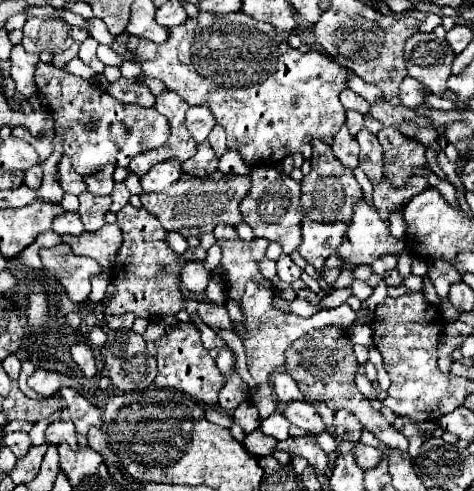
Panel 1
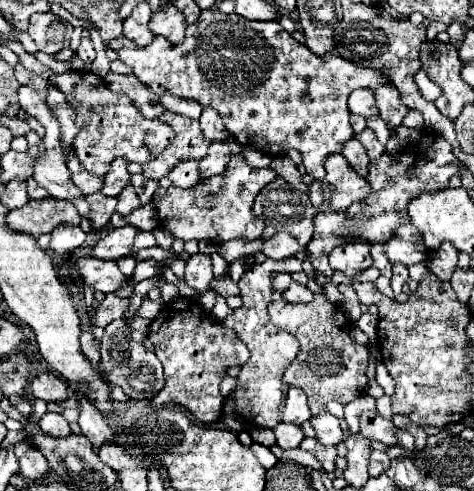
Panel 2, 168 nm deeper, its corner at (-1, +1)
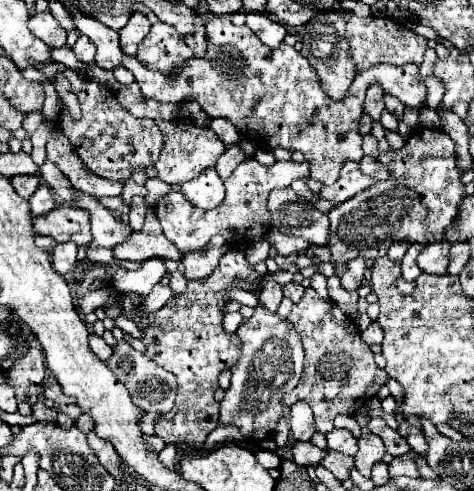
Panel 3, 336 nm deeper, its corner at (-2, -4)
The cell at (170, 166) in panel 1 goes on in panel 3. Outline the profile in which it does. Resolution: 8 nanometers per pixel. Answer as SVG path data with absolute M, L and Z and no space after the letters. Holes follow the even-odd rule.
M212 167L206 169L206 173L200 173L194 181L186 181L180 187L182 193L200 209L214 209L224 201L224 183Z

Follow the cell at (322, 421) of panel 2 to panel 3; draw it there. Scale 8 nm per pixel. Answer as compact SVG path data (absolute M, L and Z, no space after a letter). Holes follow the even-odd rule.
M334 429L326 435L326 439L328 439L328 449L340 451L340 453L346 453L346 455L356 455L358 441L348 429Z

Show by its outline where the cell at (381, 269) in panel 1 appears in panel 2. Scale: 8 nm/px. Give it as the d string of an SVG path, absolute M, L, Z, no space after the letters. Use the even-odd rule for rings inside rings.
M409 222L401 224L397 232L387 242L383 242L383 248L391 264L409 266L427 258L427 248L425 244L421 244L421 234L417 234L413 224Z

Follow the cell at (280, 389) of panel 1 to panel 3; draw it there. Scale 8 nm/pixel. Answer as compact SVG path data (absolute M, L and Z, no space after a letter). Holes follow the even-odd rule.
M304 401L294 403L290 407L290 429L296 441L310 441L312 435L316 433L312 409Z

